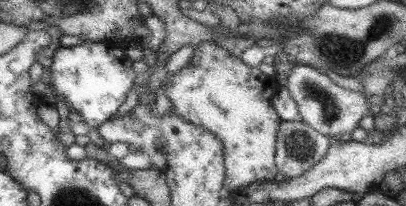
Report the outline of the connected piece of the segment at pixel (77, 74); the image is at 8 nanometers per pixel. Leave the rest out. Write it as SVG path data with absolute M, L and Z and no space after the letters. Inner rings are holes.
M83 41L71 47L58 47L53 54L52 62L49 66L49 85L54 96L62 96L68 104L70 111L80 114L83 122L88 128L98 128L106 122L120 104L124 102L127 92L134 86L135 73L132 70L132 63L126 56L121 56L121 51L112 48L107 43Z

